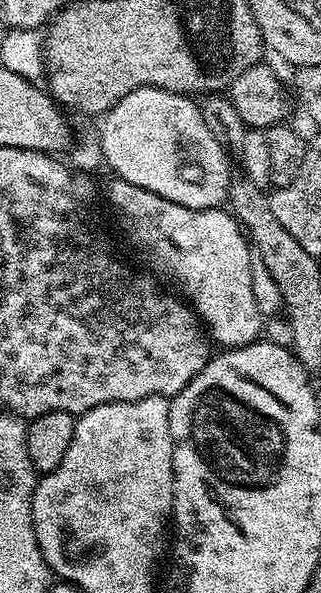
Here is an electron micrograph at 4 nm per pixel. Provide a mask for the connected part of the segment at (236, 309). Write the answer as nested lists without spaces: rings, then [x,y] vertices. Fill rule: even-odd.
[[[116,177],[113,180],[108,187],[108,199],[129,241],[136,243],[138,250],[144,251],[145,261],[153,267],[151,270],[157,276],[169,275],[184,290],[183,298],[190,301],[192,310],[200,316],[207,334],[215,342],[217,339],[221,343],[219,346],[224,349],[245,347],[248,343],[257,342],[262,335],[262,316],[255,303],[252,284],[251,257],[254,251],[241,224],[220,207],[190,209],[186,205],[166,201],[166,197],[158,197],[158,193],[150,193],[150,189],[142,189],[125,179]]]

